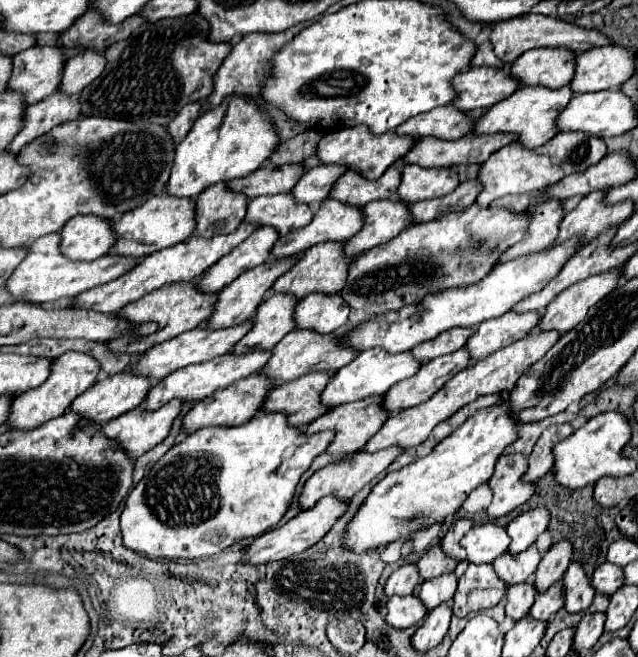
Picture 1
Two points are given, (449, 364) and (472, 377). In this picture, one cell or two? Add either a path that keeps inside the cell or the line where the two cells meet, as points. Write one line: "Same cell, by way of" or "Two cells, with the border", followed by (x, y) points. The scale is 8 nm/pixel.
Two cells, with the border (390, 413), (406, 410), (426, 402), (431, 396), (434, 396), (441, 390), (451, 378), (454, 378), (459, 372), (466, 370), (470, 365)

